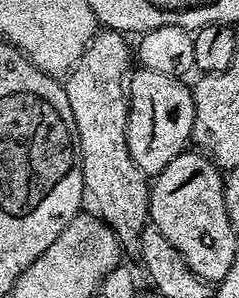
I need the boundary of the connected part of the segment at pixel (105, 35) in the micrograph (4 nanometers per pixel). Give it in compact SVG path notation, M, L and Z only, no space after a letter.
M117 31L98 32L64 84L80 135L86 193L89 200L90 197L94 200L101 220L113 230L118 244L127 254L134 255L140 247L140 231L144 231L150 219L151 182L128 151L128 74L132 69L132 45L126 41L129 40Z

